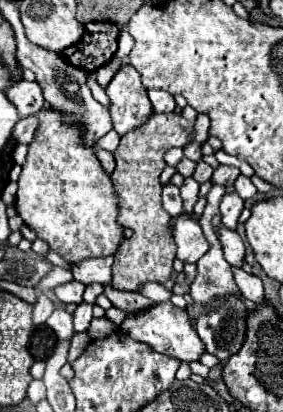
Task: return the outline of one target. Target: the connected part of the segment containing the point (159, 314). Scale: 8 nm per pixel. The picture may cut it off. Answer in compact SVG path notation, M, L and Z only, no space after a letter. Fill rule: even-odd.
M160 302L160 304L152 304L150 308L144 308L140 312L134 312L130 316L124 318L124 322L120 324L120 328L134 340L140 340L144 344L148 344L150 348L154 348L156 352L174 356L182 362L192 362L198 360L200 354L204 352L204 344L200 342L196 328L192 326L188 314L184 308L176 308L172 302Z

